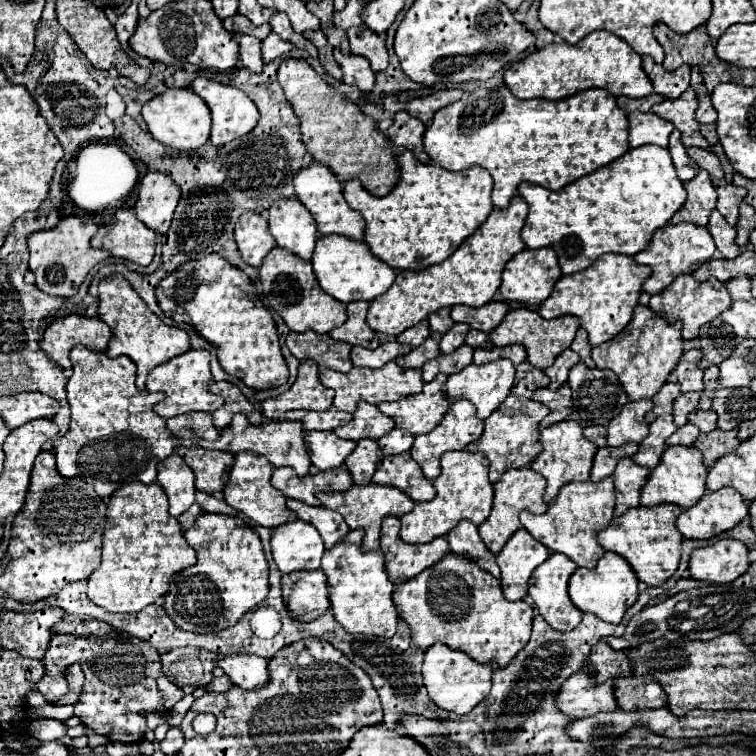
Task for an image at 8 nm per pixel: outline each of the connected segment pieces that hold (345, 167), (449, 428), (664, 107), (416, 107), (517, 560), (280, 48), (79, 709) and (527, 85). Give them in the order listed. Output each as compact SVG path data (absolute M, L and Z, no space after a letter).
M284 59L276 77L300 121L304 147L314 163L330 167L342 183L360 179L362 187L376 197L392 191L400 179L400 167L390 151L390 141L376 129L370 117L362 115L356 103L350 103L346 95L332 89L304 59Z
M456 401L450 405L448 413L444 413L444 419L440 421L440 425L436 425L436 429L416 437L416 441L410 449L410 455L422 467L424 477L434 481L440 475L440 455L446 451L452 451L452 449L466 449L468 443L474 443L480 439L482 431L484 431L484 421L480 421L476 417L476 407L470 401Z
M688 87L680 97L676 99L664 99L662 103L654 105L652 111L674 123L674 127L682 133L682 143L686 147L696 145L702 149L708 149L708 141L700 133L700 123L694 119L694 111L698 107L698 97L692 87Z
M440 89L440 91L432 93L432 95L416 97L416 99L408 101L406 111L408 111L412 117L418 117L424 125L430 125L430 123L432 123L432 115L434 115L438 109L442 109L442 107L446 107L446 105L458 101L460 97L464 97L464 93L462 93L460 89Z
M518 529L496 555L502 569L500 585L508 601L518 601L528 593L528 579L532 571L550 557L548 549L540 545L526 529Z
M270 33L264 41L262 41L262 59L264 63L270 63L276 57L288 55L292 51L292 43L282 41L276 33Z
M120 633L116 639L54 635L46 657L42 659L46 665L46 677L56 677L54 667L76 661L86 673L86 683L78 703L74 705L74 715L96 733L106 735L110 741L140 741L146 731L146 715L168 713L174 703L184 697L184 691L164 675L158 651L128 633Z
M592 31L576 45L550 43L544 49L530 53L526 59L516 61L504 73L508 89L520 99L564 99L578 91L600 87L610 93L626 97L646 97L652 93L652 83L642 69L642 57L630 49L620 37L608 31Z

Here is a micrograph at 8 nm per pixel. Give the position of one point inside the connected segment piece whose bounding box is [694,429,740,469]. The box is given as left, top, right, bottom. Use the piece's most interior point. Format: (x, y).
(713, 445)

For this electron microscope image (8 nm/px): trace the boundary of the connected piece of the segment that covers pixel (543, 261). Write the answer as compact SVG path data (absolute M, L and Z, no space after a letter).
M548 247L524 249L518 255L514 255L504 267L502 285L500 285L502 299L518 301L518 303L524 303L528 307L540 305L552 293L552 287L554 287L554 283L558 281L560 275L562 273L560 273L560 267L558 267L558 259L556 259L556 253L552 249L548 249Z

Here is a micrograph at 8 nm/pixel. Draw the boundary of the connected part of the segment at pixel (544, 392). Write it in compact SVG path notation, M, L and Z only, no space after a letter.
M564 383L556 391L552 391L548 387L536 389L536 393L532 395L532 399L548 405L548 409L550 409L550 413L540 421L540 427L550 427L552 423L558 423L558 421L566 419L570 415L570 411L572 411L572 405L574 405L572 393L568 389L568 383Z

